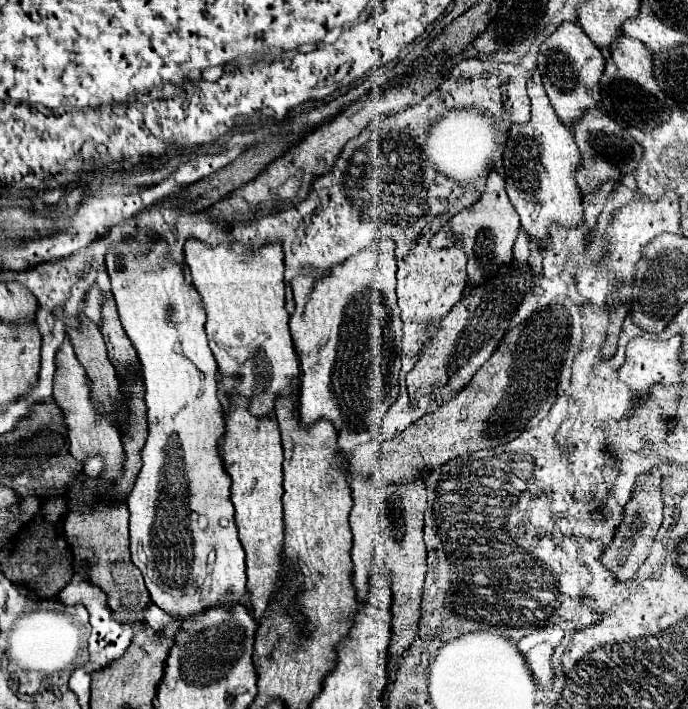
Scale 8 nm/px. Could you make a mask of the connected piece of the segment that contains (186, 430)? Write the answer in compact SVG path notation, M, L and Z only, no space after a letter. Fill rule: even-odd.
M134 241L112 243L106 255L120 321L142 363L142 379L146 385L144 401L148 407L148 439L142 449L142 469L128 495L130 551L134 565L142 571L150 599L166 613L186 617L208 607L244 603L246 555L238 539L234 505L230 501L232 479L220 455L226 421L224 407L218 399L218 363L204 331L206 319L202 303L198 303L198 293L188 277L188 269L180 269L176 263L166 259L164 241L154 243L150 255L136 255L138 245Z

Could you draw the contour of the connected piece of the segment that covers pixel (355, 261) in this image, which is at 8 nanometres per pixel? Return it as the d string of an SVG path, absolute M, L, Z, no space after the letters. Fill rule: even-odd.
M380 241L360 251L346 263L334 267L326 279L316 279L316 275L292 279L296 311L290 317L290 331L302 367L298 409L298 421L302 423L302 427L312 427L316 421L326 419L338 433L342 433L344 429L356 433L368 431L368 415L374 411L374 407L370 405L374 401L380 401L382 397L394 395L394 387L398 385L398 369L402 365L402 319L394 287L396 257L392 241Z

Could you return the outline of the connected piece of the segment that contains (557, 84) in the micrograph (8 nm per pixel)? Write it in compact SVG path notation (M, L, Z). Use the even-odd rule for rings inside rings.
M562 23L558 31L552 33L540 45L538 71L542 75L542 83L552 101L552 107L566 127L572 127L578 119L584 117L586 111L590 111L602 101L600 77L604 73L604 67L606 67L606 59L602 51L594 47L594 43L590 43L582 27L574 23Z

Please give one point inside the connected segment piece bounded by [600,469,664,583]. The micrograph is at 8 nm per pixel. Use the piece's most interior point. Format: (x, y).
(630, 545)

